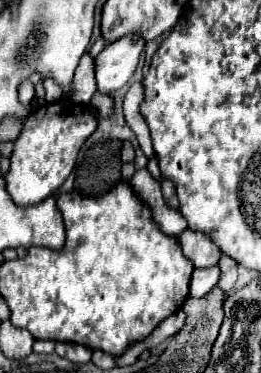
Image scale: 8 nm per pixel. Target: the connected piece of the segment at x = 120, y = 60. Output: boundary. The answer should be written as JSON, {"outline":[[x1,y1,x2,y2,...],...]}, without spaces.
{"outline":[[127,34,115,40,113,44,109,44,95,58,97,90,101,94,111,94,123,88,133,76,143,50,145,50,145,42,143,38,139,38,139,34]]}

